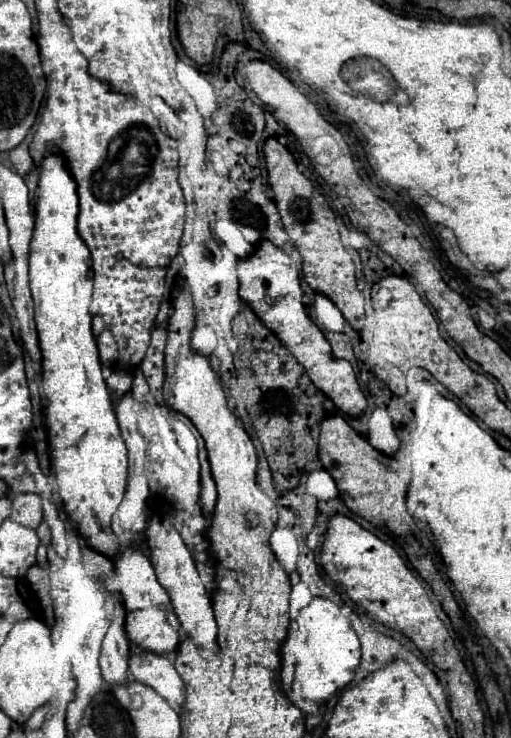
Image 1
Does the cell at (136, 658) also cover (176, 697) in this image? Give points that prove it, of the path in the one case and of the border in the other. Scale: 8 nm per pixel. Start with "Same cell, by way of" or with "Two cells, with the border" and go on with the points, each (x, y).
Same cell, by way of (136, 671)

